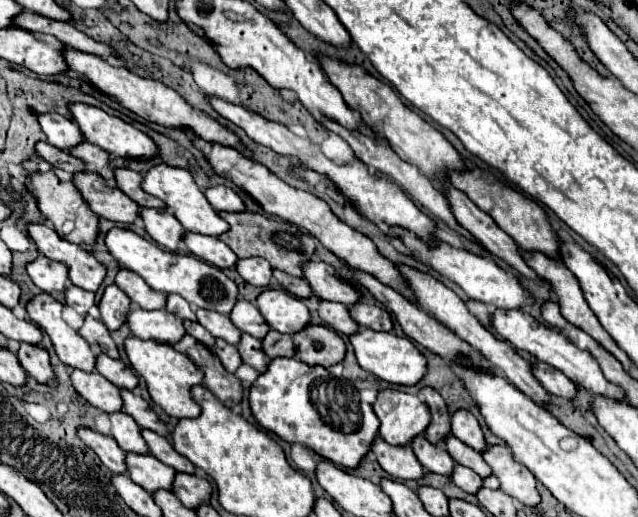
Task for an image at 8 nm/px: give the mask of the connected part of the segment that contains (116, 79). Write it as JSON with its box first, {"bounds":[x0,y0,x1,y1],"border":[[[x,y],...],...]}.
{"bounds":[62,48,252,156],"border":[[[74,48],[62,50],[62,56],[64,56],[66,64],[68,64],[68,70],[76,72],[80,78],[88,80],[92,86],[96,86],[98,90],[102,90],[110,98],[118,100],[124,108],[128,108],[130,112],[138,114],[140,118],[156,122],[156,124],[162,124],[162,126],[174,126],[174,128],[188,126],[188,128],[192,128],[194,134],[198,134],[200,138],[204,138],[208,142],[218,142],[218,144],[224,144],[224,146],[232,146],[232,148],[240,150],[242,154],[252,156],[246,148],[240,146],[240,140],[238,140],[238,136],[234,132],[230,132],[224,126],[220,126],[218,122],[214,122],[208,114],[192,108],[178,92],[174,92],[166,84],[150,80],[150,78],[140,78],[140,76],[132,74],[130,70],[126,70],[124,66],[106,62],[106,60],[94,56],[94,54],[86,54],[86,52],[80,52],[80,50],[74,50]]]}

